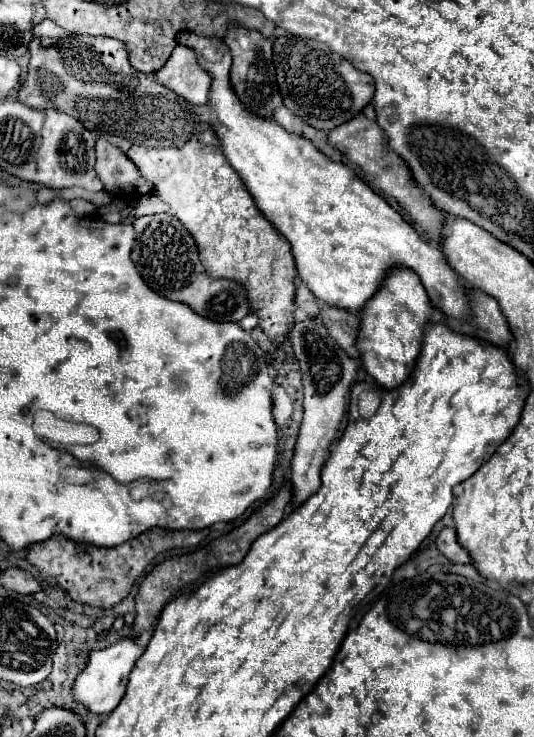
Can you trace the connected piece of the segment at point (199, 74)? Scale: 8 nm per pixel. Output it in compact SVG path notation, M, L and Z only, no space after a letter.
M177 46L173 50L167 64L155 74L155 80L195 106L209 102L213 78L199 66L195 50L187 46Z

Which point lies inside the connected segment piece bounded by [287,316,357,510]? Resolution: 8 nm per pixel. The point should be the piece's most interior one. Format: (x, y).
(328, 373)

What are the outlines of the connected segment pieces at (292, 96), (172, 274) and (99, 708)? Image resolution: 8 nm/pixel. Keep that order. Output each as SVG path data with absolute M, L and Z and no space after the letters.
M279 36L273 44L273 64L285 106L317 130L329 132L335 126L349 122L355 114L361 114L375 92L375 82L369 74L353 68L351 62L331 52L323 42Z
M171 214L141 216L133 222L135 246L131 260L135 262L143 280L163 298L189 304L197 314L215 322L239 322L249 314L247 290L237 280L211 278L199 260L199 250L187 228Z
M119 640L117 644L105 648L105 650L97 650L89 654L89 662L87 668L77 676L75 684L73 684L73 698L75 702L83 704L91 714L109 714L115 710L115 706L119 704L119 700L125 694L125 686L129 680L129 674L137 662L137 658L143 654L143 650L137 646L135 640Z

